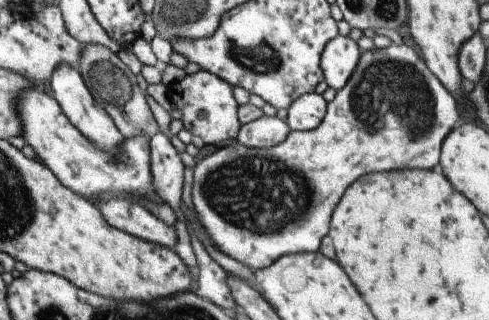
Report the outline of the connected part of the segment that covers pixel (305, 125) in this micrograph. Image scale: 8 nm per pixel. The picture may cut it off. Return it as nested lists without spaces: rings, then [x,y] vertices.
[[[314,91],[298,96],[286,108],[286,123],[291,131],[310,131],[326,113],[326,100]]]

